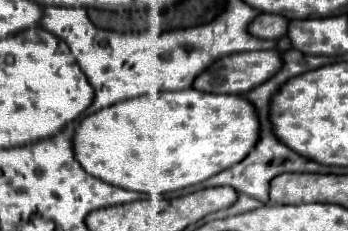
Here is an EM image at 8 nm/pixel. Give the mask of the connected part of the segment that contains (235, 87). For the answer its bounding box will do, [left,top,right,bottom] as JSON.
[194,50,284,94]

